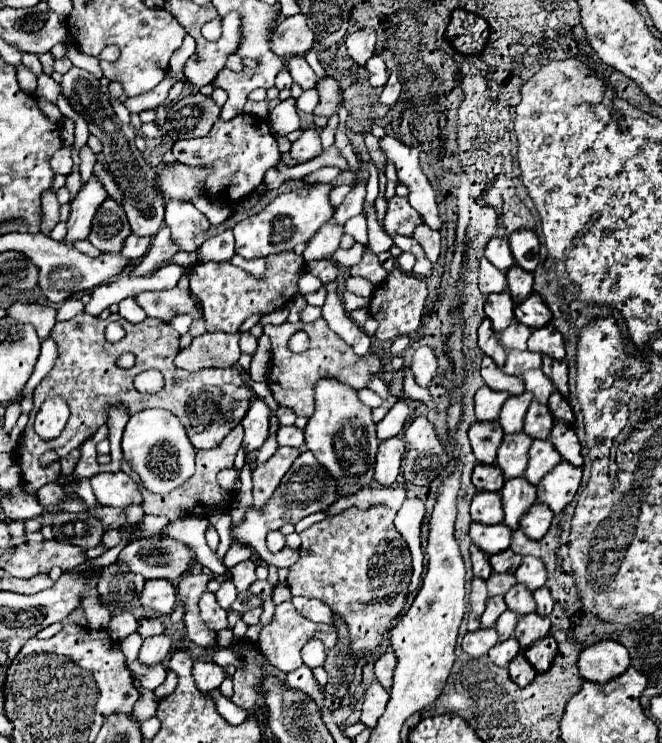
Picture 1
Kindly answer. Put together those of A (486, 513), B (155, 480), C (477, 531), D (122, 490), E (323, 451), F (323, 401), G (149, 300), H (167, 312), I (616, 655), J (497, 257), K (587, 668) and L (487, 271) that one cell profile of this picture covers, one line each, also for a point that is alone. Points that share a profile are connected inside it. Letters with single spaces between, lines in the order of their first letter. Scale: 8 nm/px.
A
B
C
D
E F
G H
I K
J
L

